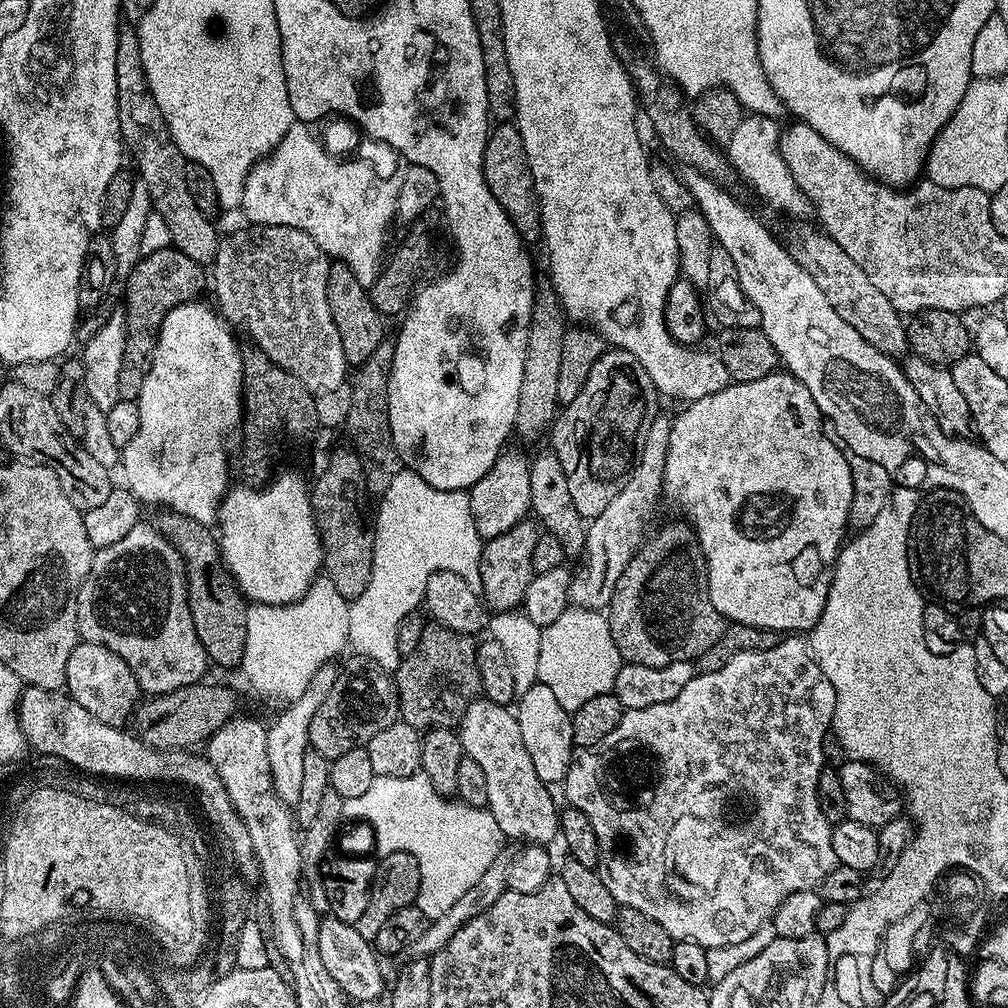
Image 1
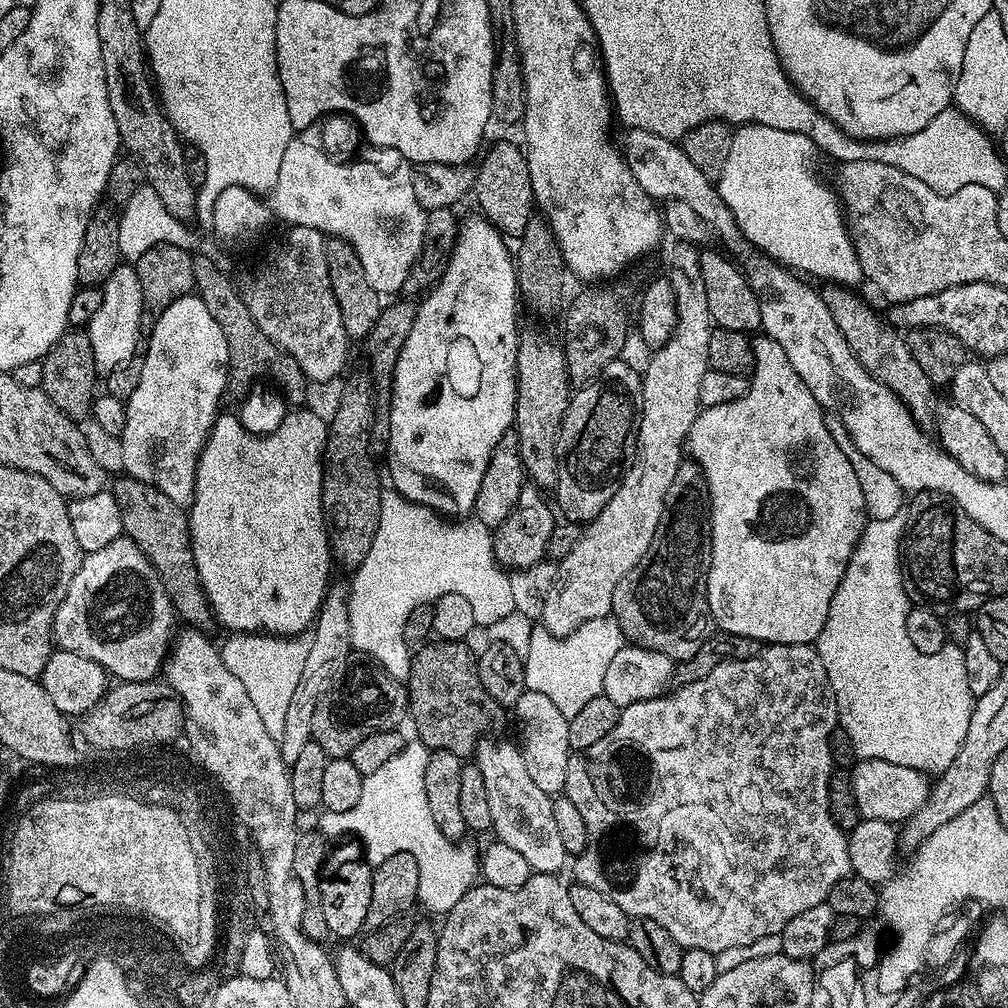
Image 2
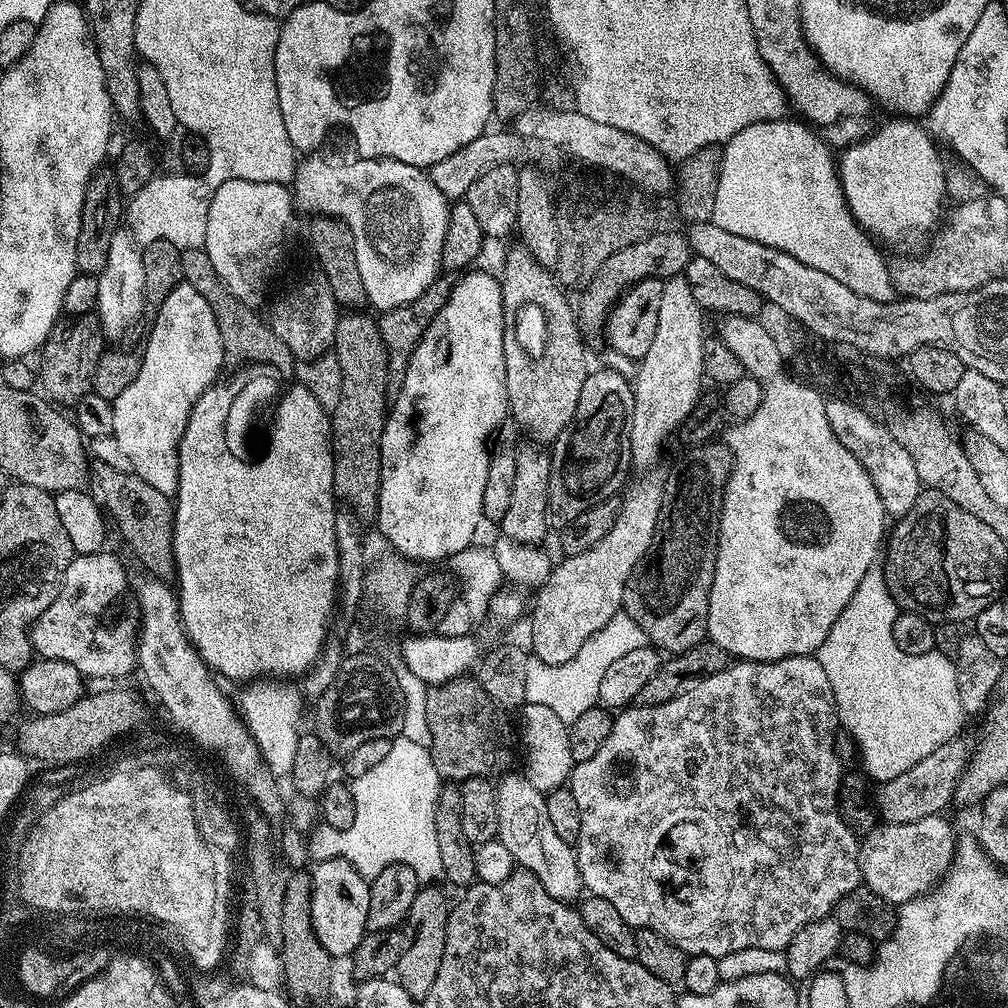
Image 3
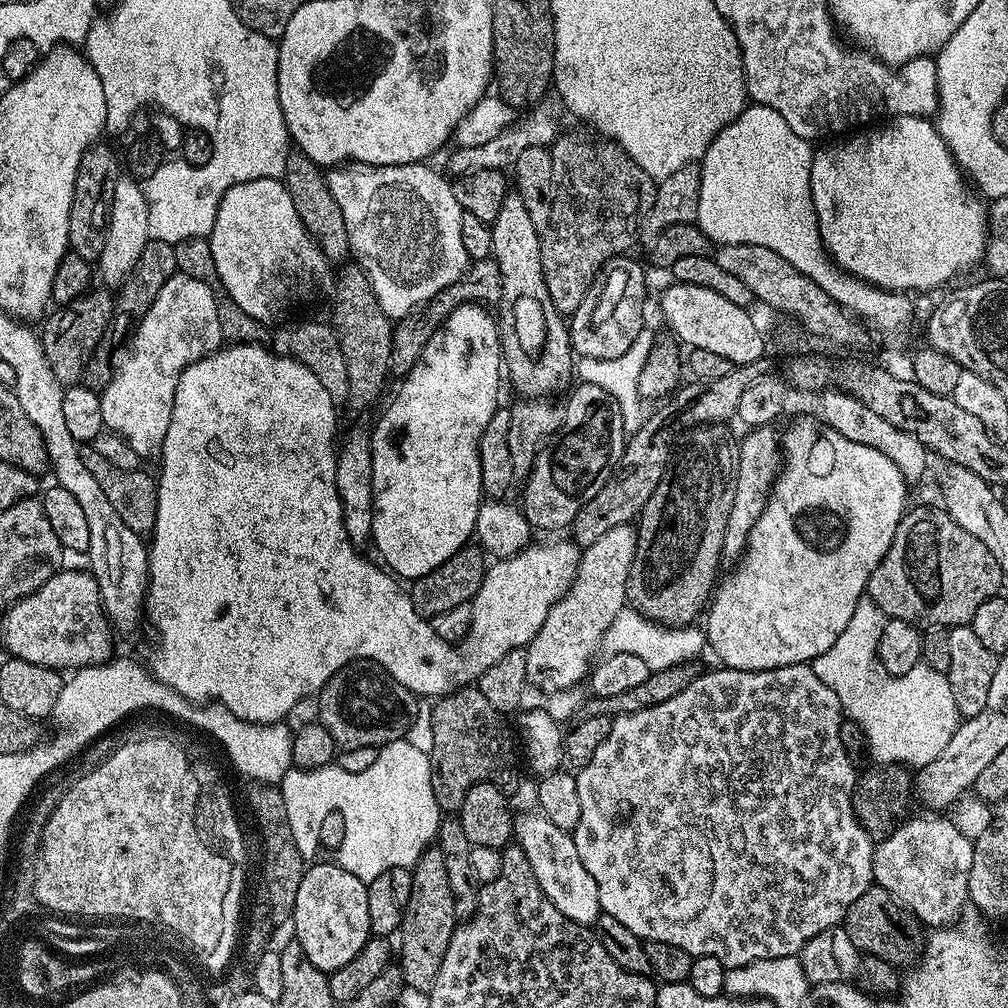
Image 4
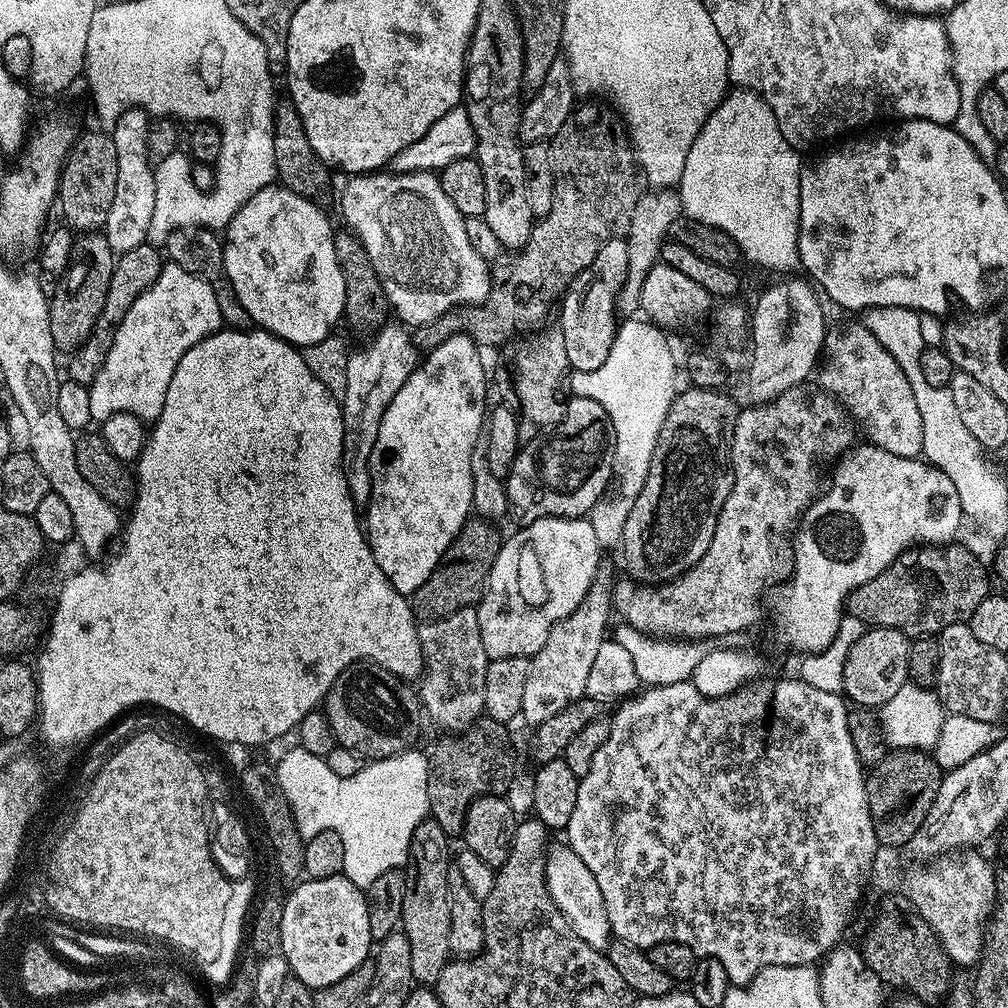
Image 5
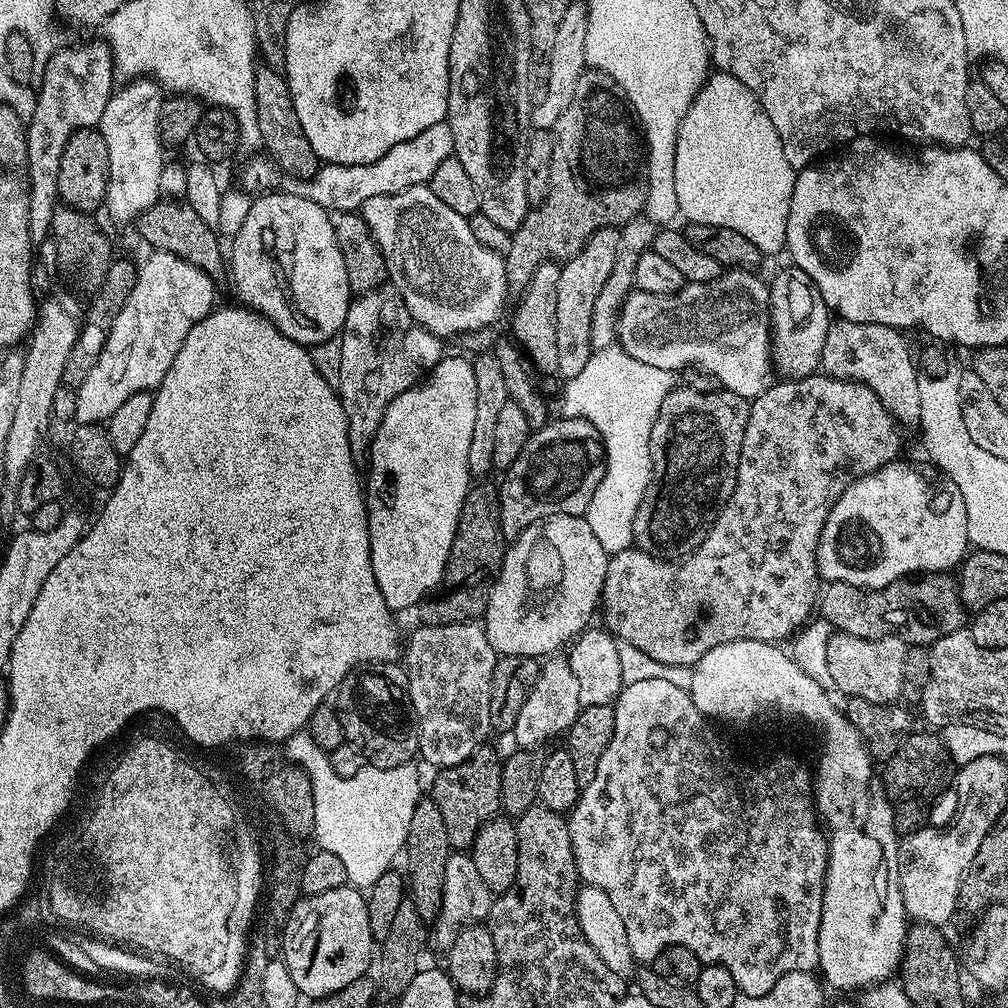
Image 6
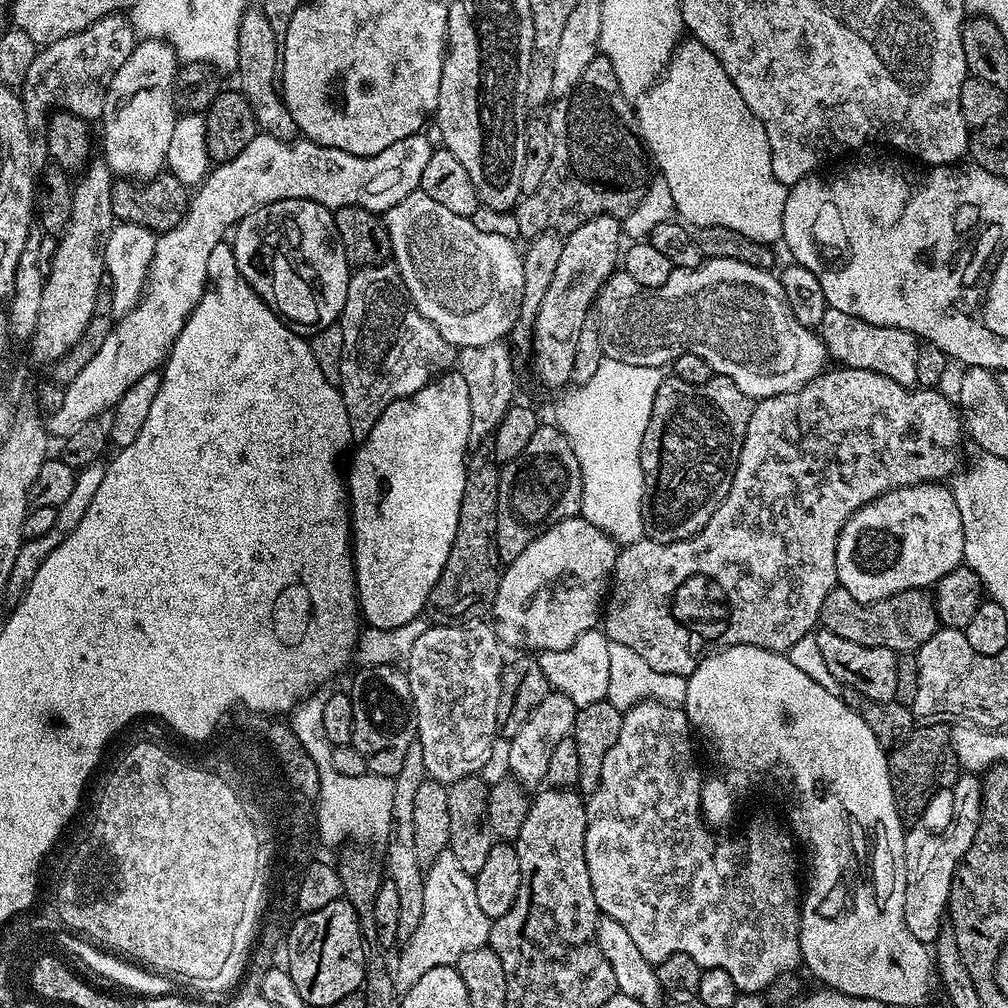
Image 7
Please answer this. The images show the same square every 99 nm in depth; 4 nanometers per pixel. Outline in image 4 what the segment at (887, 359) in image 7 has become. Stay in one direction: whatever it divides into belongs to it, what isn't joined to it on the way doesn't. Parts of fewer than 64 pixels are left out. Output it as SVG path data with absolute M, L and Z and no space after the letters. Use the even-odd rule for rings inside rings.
M828 390L819 397L819 400L820 408L824 411L822 413L824 423L838 430L842 438L850 438L850 442L862 442L862 446L874 446L874 450L882 450L882 454L886 454L886 458L890 458L890 462L898 466L904 479L909 482L923 478L924 471L928 468L930 453L912 432L892 426L890 422L886 422L886 418L882 418L882 414L874 414L870 406L866 406L857 396L852 396L848 392Z

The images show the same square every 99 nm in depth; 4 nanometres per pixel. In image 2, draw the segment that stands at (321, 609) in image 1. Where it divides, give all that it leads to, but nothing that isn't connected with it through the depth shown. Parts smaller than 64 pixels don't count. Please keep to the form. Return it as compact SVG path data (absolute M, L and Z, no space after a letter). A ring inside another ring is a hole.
M235 633L227 638L220 648L220 657L224 660L226 670L230 670L230 674L242 682L242 686L246 686L246 694L250 694L250 702L254 702L266 730L279 738L282 730L286 730L286 713L306 662L307 643L297 637L259 633Z

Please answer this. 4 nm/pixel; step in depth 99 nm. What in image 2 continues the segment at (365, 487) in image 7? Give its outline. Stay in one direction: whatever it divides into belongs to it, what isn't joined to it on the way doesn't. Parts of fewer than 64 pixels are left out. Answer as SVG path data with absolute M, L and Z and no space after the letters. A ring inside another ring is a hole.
M479 214L459 225L452 257L442 278L416 304L414 327L410 329L410 338L406 338L406 346L402 346L402 354L398 354L392 375L387 479L392 479L391 487L399 496L448 518L464 518L475 509L478 486L482 486L490 454L494 454L498 438L513 427L516 418L518 289L514 256L504 243L501 232Z

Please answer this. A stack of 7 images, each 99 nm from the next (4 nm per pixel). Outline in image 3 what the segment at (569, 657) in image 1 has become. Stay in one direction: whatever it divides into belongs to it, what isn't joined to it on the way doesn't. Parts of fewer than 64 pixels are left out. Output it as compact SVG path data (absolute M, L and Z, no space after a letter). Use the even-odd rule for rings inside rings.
M618 611L605 626L592 634L582 644L578 653L570 661L558 666L550 666L535 656L529 657L526 664L526 702L548 706L567 724L583 713L594 708L600 699L602 677L614 661L622 658L622 654L630 654L630 650L649 647L646 634L642 634L642 626L630 618L630 614Z

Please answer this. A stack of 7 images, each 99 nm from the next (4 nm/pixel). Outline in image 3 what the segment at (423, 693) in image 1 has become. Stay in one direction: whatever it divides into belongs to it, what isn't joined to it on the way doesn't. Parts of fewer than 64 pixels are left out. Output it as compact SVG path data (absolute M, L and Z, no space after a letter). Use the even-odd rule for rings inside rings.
M465 674L428 689L426 719L432 739L430 768L444 782L463 782L479 776L496 778L511 769L508 767L512 764L512 728L504 717L507 715L497 708L490 694L482 690L479 679L470 677Z

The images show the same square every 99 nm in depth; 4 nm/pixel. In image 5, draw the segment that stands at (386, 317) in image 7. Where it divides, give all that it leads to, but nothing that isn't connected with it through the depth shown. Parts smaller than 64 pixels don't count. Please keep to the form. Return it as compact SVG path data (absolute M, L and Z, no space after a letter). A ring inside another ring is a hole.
M385 322L367 337L360 349L349 351L346 362L346 396L344 409L344 454L342 463L348 473L350 494L357 506L367 505L372 489L370 478L370 454L374 442L378 442L378 426L382 426L382 414L386 406L394 402L394 394L406 386L406 378L416 368L418 349L412 342L412 332L399 322Z

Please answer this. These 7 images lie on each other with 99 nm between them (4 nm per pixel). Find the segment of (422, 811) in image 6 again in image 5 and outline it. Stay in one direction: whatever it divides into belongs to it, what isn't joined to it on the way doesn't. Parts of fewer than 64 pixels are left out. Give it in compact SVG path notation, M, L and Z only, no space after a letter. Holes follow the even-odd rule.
M431 818L423 820L414 830L408 847L406 899L402 902L402 931L410 938L411 968L416 984L435 985L442 970L450 963L450 898L448 897L448 869L450 867L450 838L442 826Z

